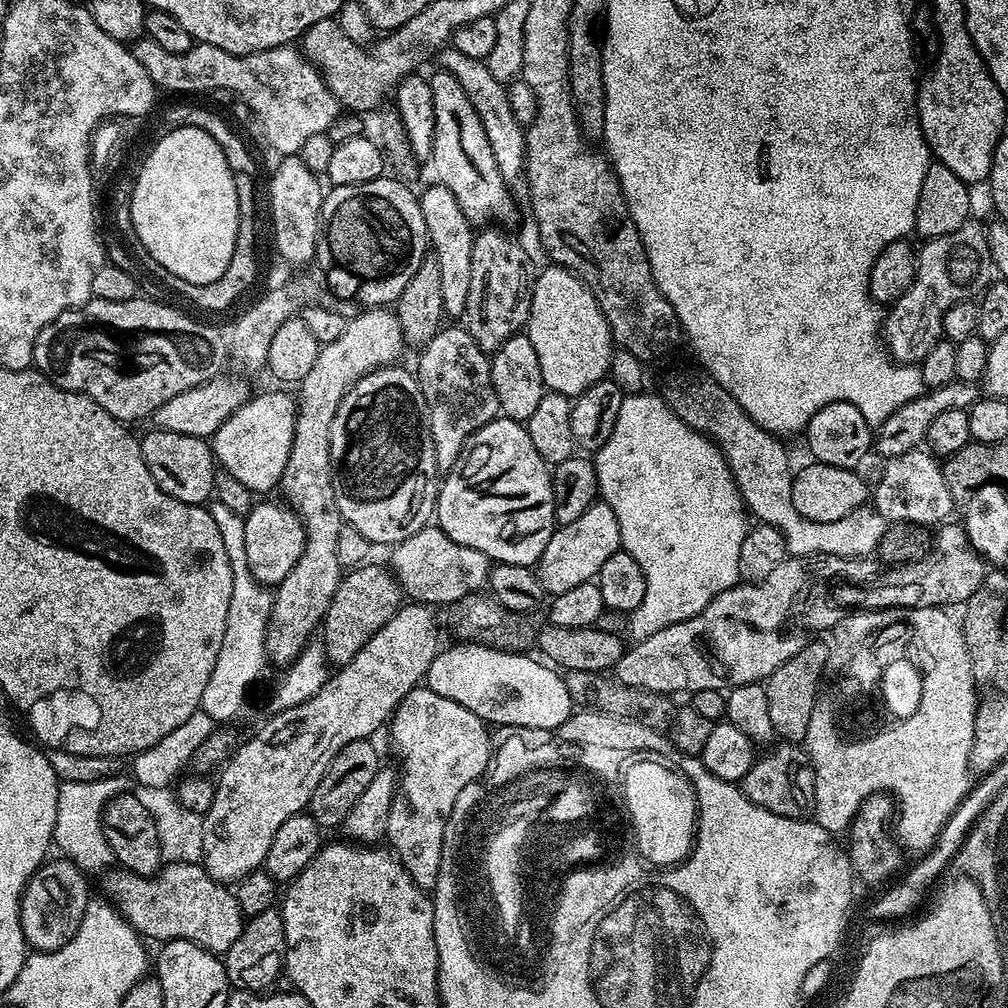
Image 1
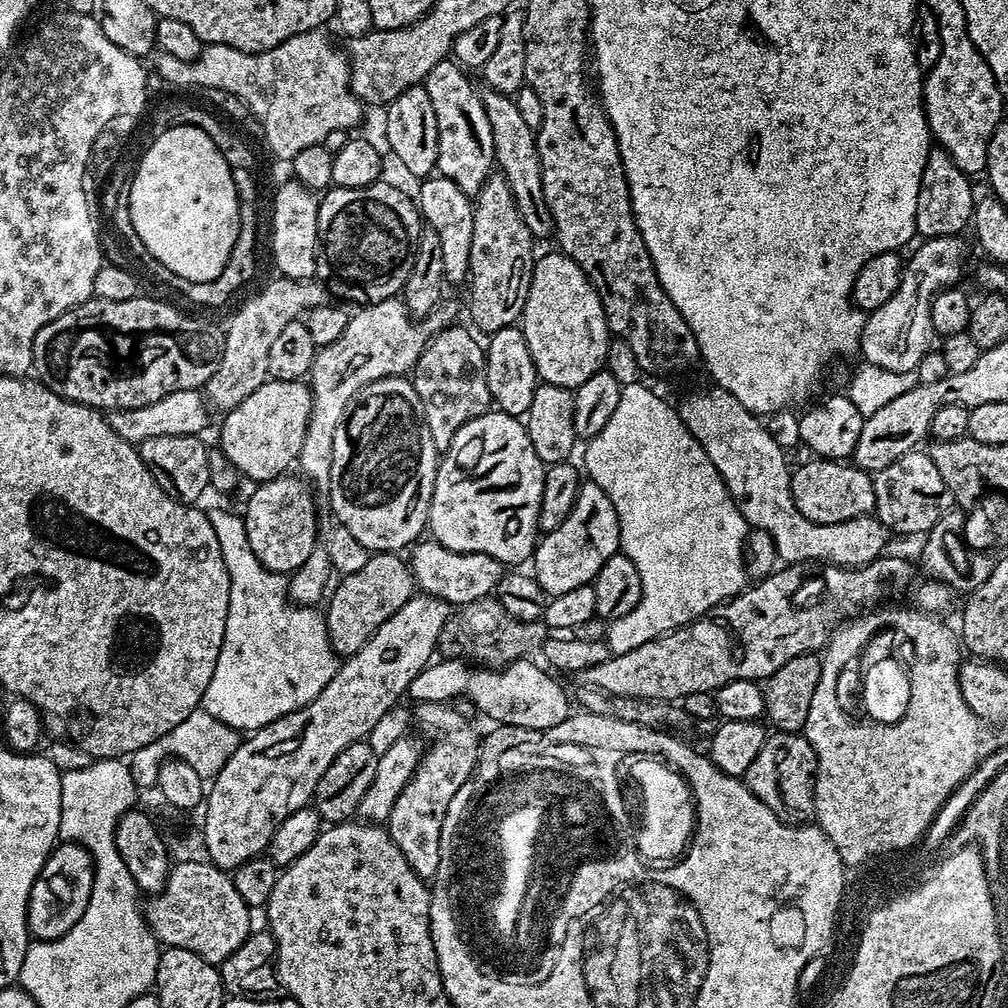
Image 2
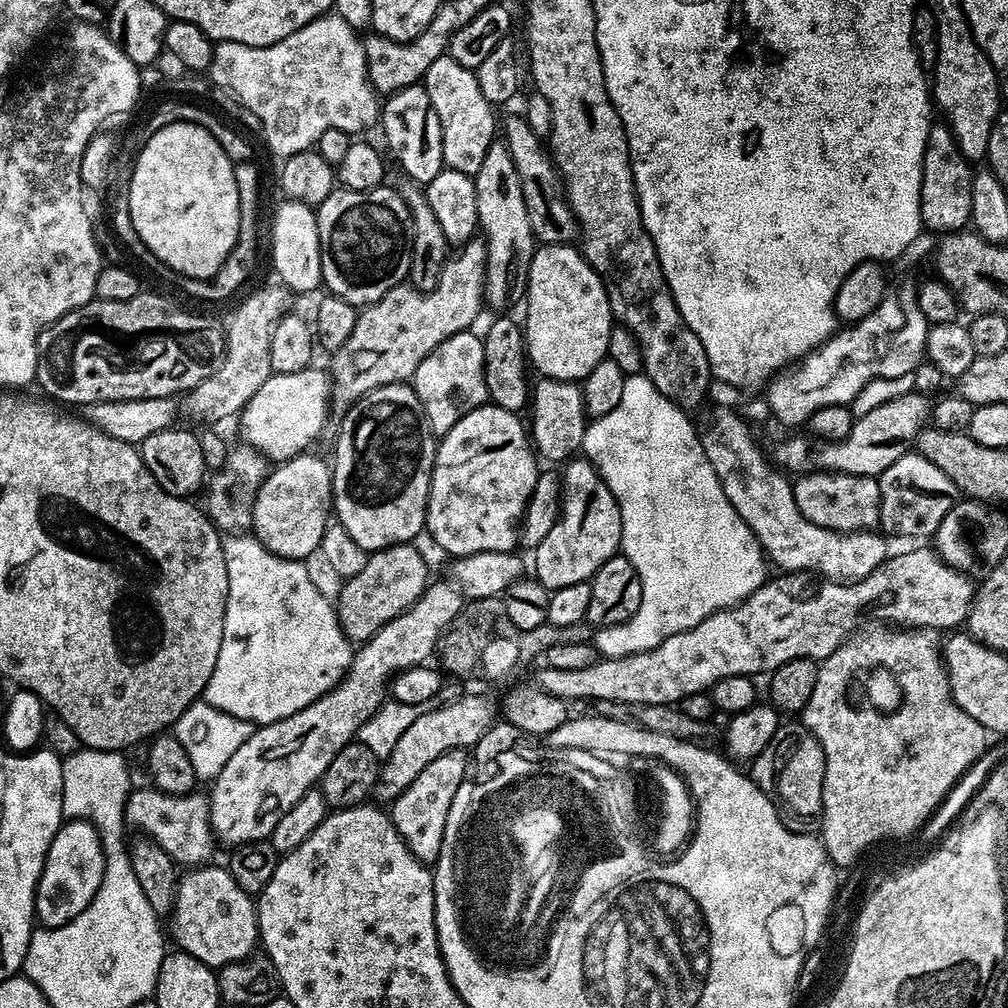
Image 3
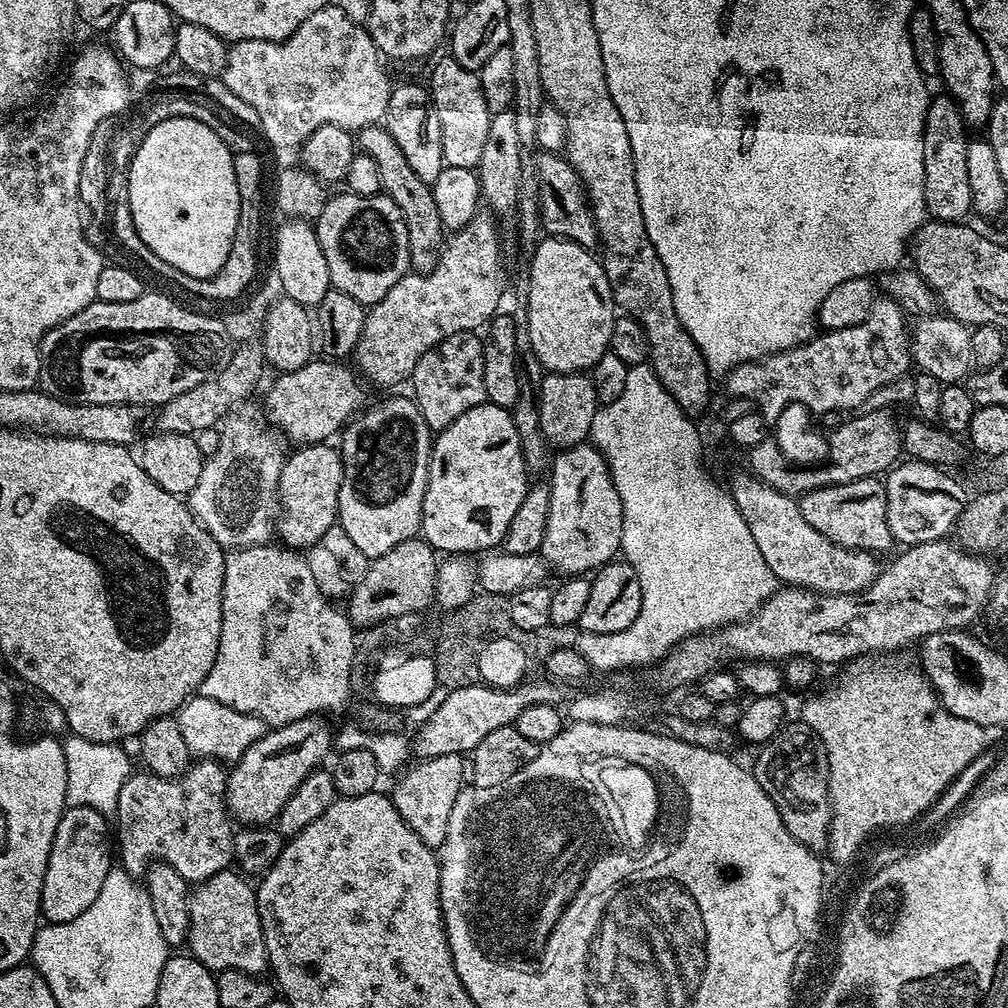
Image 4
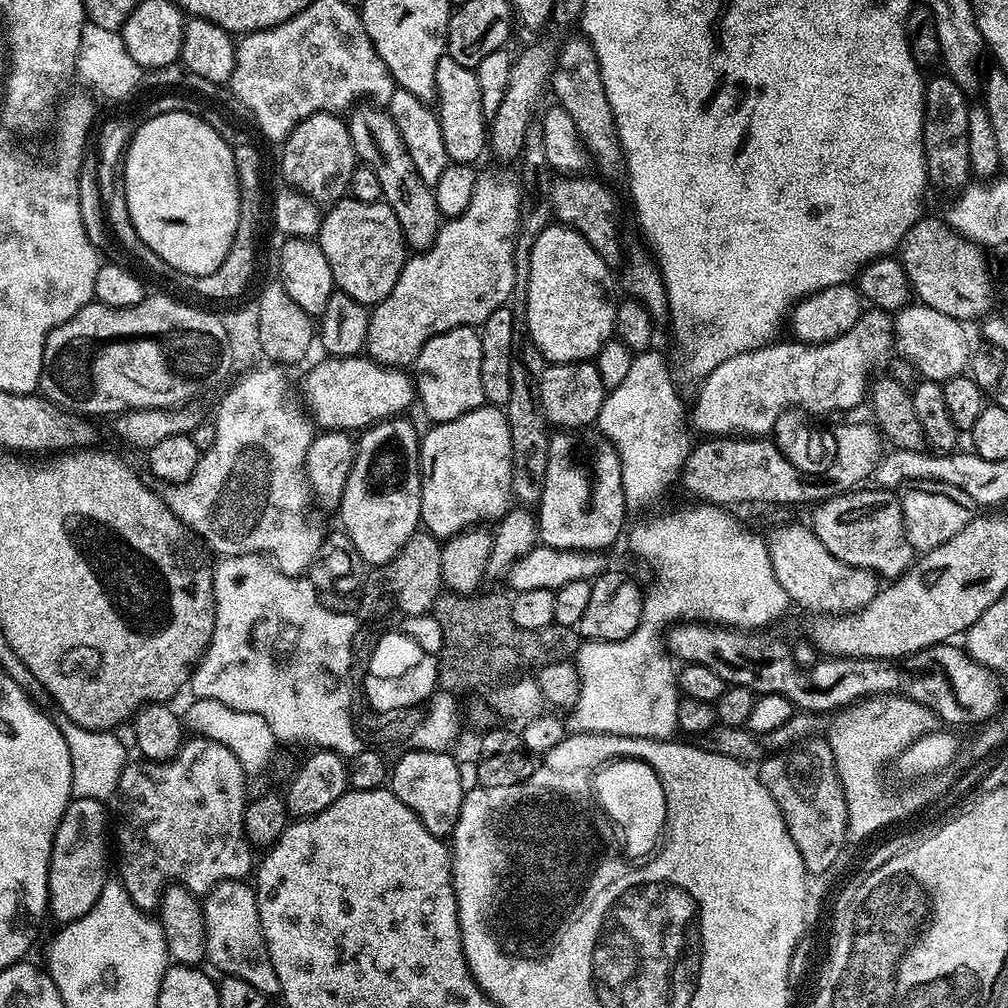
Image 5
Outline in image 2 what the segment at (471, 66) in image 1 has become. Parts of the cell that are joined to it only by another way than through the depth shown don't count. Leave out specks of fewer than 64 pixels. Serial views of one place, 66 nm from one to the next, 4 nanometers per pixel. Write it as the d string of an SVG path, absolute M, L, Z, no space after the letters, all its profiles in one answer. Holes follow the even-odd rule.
M485 87L480 92L480 101L486 110L486 118L490 118L490 126L494 134L495 167L510 182L510 190L514 194L518 214L522 214L522 222L526 222L532 237L537 241L544 240L547 236L549 239L554 229L552 215L546 206L546 194L542 194L542 170L538 162L536 133L530 126L526 126L513 97Z

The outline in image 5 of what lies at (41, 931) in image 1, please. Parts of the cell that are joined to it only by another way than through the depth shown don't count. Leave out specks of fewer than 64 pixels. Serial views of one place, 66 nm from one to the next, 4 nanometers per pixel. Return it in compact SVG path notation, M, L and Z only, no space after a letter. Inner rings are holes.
M76 798L69 803L62 814L56 837L52 843L52 857L48 863L48 912L57 920L57 925L69 924L71 920L82 918L94 902L98 902L98 894L102 894L102 886L110 879L108 873L108 812L103 803L90 798Z

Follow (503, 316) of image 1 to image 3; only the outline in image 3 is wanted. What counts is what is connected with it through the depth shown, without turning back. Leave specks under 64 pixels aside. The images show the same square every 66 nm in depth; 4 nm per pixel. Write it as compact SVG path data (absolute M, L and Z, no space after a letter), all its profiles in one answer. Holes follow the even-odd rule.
M493 142L490 150L486 150L486 158L482 158L482 166L474 179L478 198L478 228L486 246L484 303L489 309L504 310L511 300L525 299L530 262L538 241L532 233L530 214L526 214L526 198L522 194L522 182L518 178L514 158L510 158L510 150L503 142Z

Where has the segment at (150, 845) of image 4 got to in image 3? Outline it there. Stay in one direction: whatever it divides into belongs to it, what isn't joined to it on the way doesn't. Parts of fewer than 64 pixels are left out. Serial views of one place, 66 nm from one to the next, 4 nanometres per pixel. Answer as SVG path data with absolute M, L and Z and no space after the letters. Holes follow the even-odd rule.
M155 786L137 787L129 792L124 822L129 829L137 828L137 833L154 841L170 858L180 866L207 865L213 858L212 851L218 848L218 841L212 835L210 810L207 795L171 796Z

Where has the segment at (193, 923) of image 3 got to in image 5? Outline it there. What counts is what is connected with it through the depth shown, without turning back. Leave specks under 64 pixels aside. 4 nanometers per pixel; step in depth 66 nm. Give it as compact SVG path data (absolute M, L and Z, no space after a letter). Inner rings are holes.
M243 879L239 880L224 880L222 883L216 885L211 892L207 893L203 897L202 907L204 909L204 954L207 963L212 963L217 968L217 973L225 976L237 976L242 978L246 982L250 982L250 986L254 986L254 990L262 990L265 996L272 998L280 992L280 983L278 982L278 974L274 974L274 962L270 962L270 954L268 953L268 943L264 941L264 935L262 934L262 926L260 925L260 919L258 918L258 902L256 901L256 889L251 883L245 882Z

